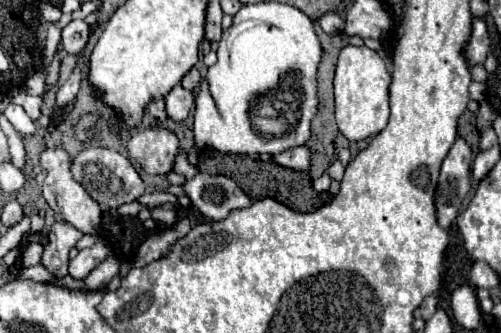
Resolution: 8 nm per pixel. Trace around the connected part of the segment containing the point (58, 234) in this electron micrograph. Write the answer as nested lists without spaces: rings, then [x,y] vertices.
[[[56,222],[48,234],[48,244],[44,246],[40,264],[58,278],[66,276],[68,274],[68,252],[72,246],[76,246],[76,242],[82,236],[84,234],[76,230],[74,226],[66,222]]]

